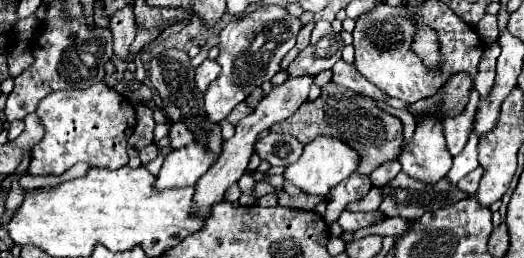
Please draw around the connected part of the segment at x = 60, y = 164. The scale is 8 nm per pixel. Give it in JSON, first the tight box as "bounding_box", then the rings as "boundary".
{"bounding_box":[28,83,136,175],"boundary":[[[94,83],[88,89],[56,91],[40,101],[36,113],[46,127],[46,135],[32,149],[28,167],[30,175],[62,175],[80,161],[108,169],[120,169],[128,163],[126,141],[136,127],[136,111],[116,89],[104,83]]]}

